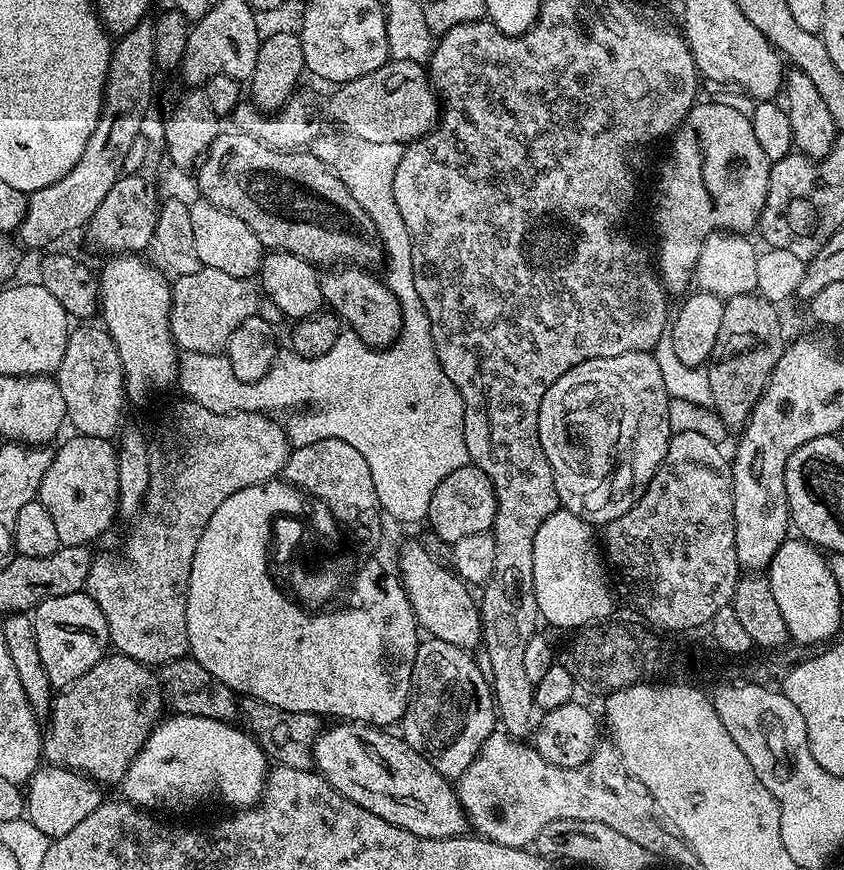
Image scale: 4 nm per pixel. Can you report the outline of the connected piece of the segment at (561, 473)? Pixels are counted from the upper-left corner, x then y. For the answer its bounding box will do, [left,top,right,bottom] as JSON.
[538,352,674,526]

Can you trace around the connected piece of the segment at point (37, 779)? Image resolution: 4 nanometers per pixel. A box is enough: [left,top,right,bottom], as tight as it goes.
[26,763,102,838]

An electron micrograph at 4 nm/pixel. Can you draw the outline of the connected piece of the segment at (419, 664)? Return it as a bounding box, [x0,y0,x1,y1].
[402,639,498,782]

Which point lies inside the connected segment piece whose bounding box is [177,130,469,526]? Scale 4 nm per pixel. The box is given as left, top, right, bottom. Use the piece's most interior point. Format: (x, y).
(394, 404)

